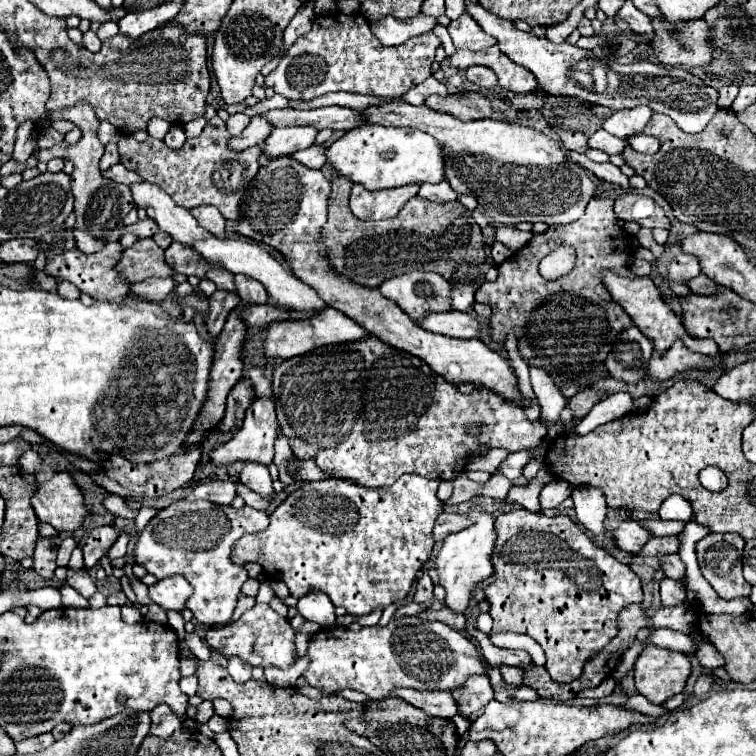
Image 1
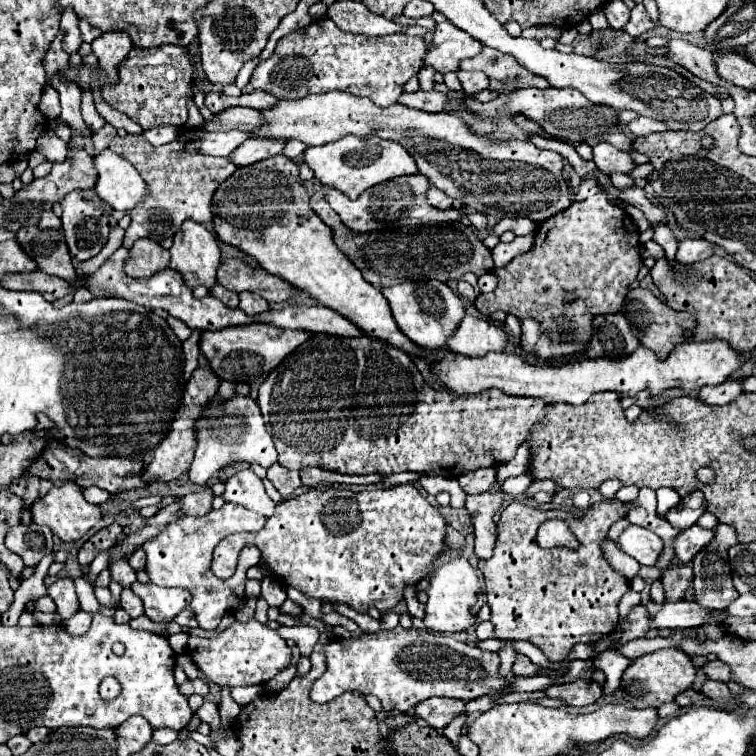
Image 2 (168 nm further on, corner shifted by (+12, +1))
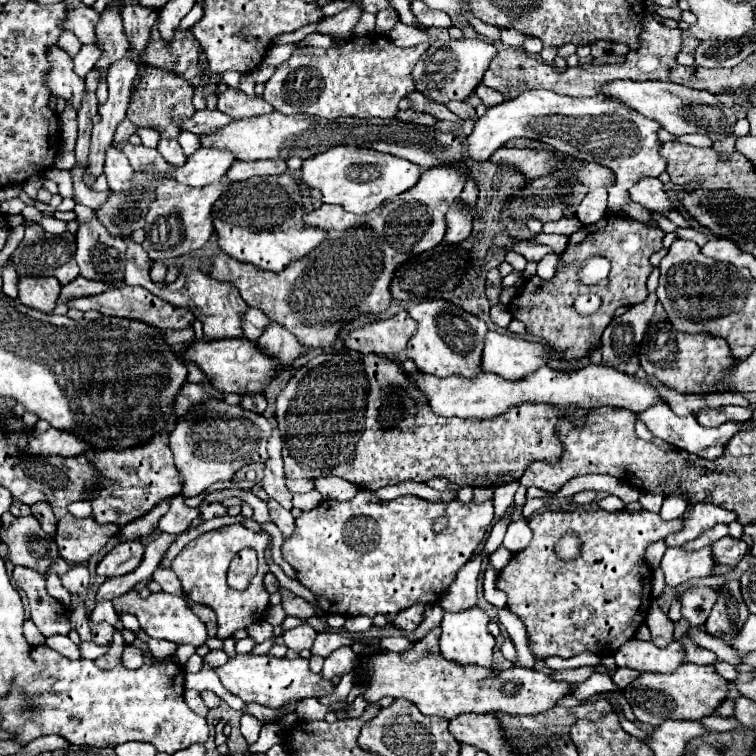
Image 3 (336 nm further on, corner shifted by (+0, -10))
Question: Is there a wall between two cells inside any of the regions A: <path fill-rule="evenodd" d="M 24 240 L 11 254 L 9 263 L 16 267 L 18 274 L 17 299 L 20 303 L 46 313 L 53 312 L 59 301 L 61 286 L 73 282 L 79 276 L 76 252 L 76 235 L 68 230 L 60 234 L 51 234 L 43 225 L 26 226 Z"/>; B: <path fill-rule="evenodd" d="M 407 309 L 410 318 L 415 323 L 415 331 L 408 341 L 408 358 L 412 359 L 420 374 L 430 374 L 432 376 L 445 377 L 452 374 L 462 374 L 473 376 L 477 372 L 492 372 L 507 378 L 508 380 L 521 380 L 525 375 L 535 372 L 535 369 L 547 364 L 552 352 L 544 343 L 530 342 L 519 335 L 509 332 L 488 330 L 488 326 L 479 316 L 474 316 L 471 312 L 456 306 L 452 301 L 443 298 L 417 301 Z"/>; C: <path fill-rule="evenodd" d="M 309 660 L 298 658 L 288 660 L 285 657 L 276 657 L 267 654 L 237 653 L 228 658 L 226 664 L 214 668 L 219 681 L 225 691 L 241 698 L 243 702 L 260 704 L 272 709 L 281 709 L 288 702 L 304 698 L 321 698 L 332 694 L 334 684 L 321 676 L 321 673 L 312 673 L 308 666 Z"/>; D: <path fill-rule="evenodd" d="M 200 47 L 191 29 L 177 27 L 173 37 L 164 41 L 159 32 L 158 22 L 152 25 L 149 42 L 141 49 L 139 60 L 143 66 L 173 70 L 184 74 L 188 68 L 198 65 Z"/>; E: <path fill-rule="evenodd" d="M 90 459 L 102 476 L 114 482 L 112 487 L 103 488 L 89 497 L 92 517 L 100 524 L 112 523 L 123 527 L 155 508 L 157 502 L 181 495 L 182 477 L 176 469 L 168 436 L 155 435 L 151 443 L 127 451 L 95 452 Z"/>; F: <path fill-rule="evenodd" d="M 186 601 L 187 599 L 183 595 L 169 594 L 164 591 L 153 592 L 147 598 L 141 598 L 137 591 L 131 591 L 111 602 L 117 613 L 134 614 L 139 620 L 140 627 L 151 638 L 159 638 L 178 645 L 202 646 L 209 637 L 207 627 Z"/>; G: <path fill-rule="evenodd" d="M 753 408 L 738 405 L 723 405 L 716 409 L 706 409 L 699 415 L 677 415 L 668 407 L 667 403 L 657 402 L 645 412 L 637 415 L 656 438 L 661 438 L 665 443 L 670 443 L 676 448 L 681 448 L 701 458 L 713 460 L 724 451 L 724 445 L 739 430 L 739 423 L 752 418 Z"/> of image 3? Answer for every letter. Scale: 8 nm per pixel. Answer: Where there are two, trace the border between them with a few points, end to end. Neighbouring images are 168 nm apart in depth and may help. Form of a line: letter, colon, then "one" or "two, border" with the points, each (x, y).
A: two, border (19, 277), (23, 274), (51, 275), (61, 285)
B: two, border (488, 330), (484, 334), (483, 347), (480, 353), (479, 368), (481, 370)
C: one
D: one
E: one
F: one
G: two, border (698, 416), (698, 422), (705, 426), (716, 426), (727, 421), (738, 423)

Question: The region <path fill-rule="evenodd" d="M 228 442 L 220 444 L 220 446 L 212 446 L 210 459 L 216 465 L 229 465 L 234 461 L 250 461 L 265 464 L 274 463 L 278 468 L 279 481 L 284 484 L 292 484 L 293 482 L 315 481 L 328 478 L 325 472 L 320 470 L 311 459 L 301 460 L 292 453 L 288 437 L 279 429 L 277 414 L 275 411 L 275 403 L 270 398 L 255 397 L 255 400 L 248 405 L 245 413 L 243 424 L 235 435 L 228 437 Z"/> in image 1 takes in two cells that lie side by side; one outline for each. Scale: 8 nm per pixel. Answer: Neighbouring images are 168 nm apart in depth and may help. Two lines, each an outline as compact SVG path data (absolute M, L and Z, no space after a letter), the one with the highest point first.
M255 397L255 400L248 405L243 424L235 435L228 437L228 442L220 446L212 446L210 459L216 465L229 465L234 461L250 461L265 464L266 467L273 463L274 443L277 439L279 424L275 411L275 403L270 398Z
M277 429L274 451L273 463L278 468L279 481L282 484L288 485L301 480L315 481L328 478L328 475L320 470L316 462L311 459L301 460L292 453L288 437L282 433L281 429Z

